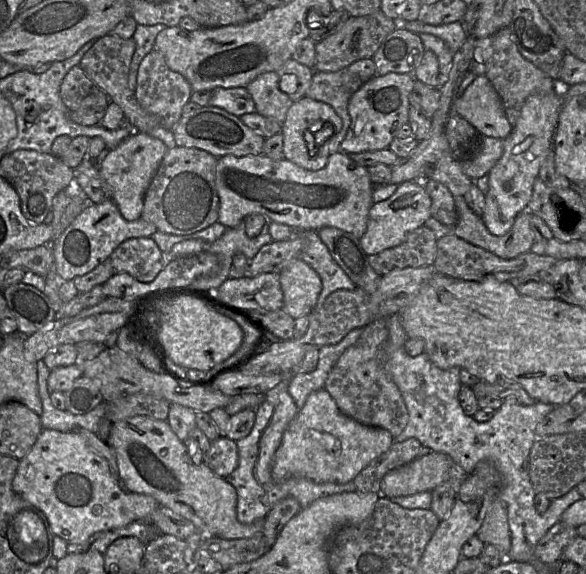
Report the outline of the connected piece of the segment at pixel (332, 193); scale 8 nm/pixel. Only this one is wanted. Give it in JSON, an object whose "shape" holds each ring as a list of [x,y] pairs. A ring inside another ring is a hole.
{"shape":[[[345,152],[332,154],[327,165],[318,171],[306,170],[285,158],[273,160],[263,154],[242,157],[225,155],[218,158],[215,184],[219,196],[218,221],[227,228],[236,227],[249,214],[259,213],[297,230],[318,231],[324,227],[336,227],[360,239],[367,230],[369,211],[374,204],[375,185],[368,167],[360,165]]]}

